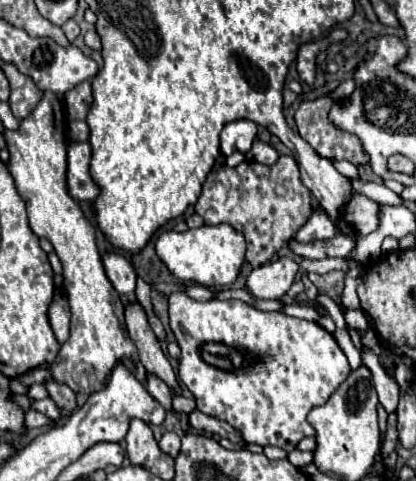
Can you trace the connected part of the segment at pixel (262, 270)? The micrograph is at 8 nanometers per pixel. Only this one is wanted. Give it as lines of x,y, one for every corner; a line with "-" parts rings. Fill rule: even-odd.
278,258
252,270
246,288
256,298
274,300
290,290
296,272
298,272
298,264
292,258

